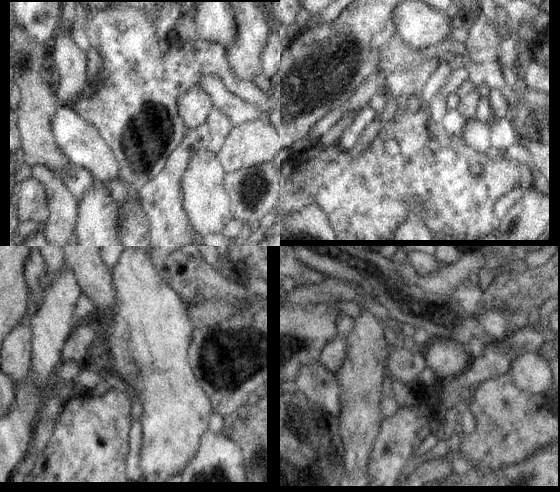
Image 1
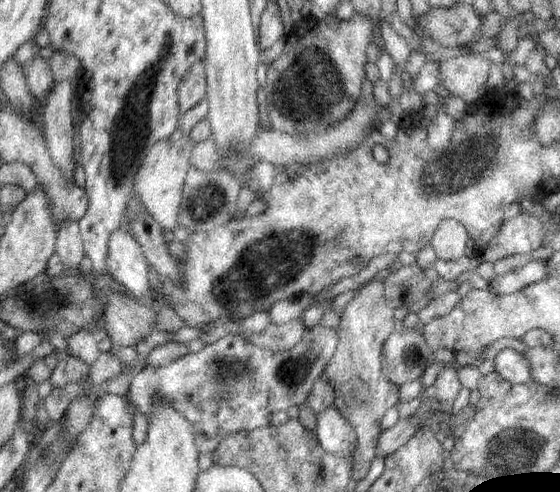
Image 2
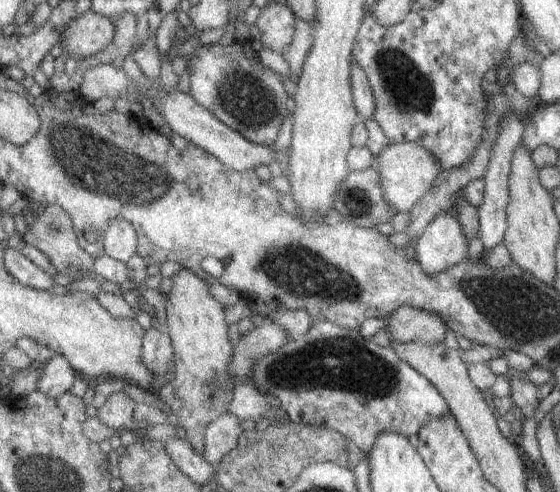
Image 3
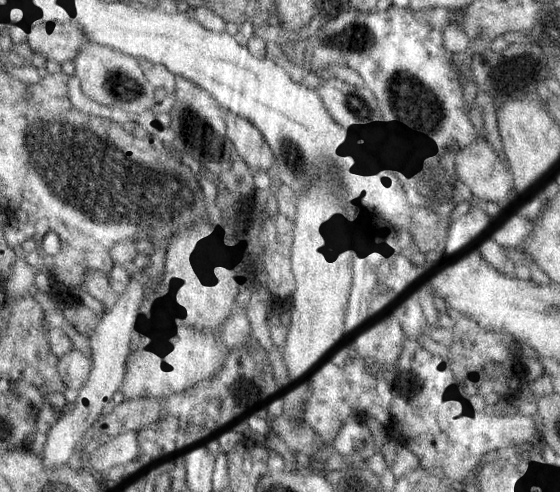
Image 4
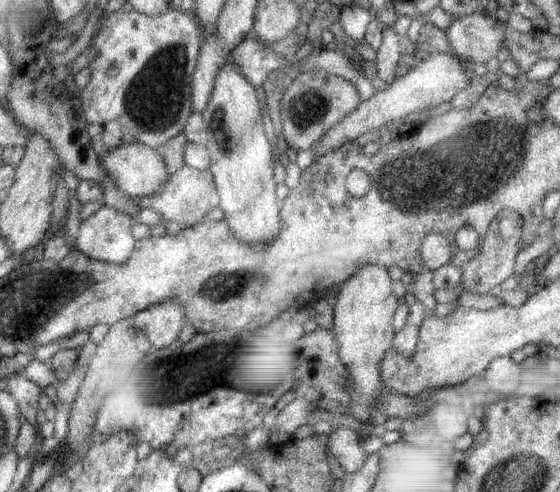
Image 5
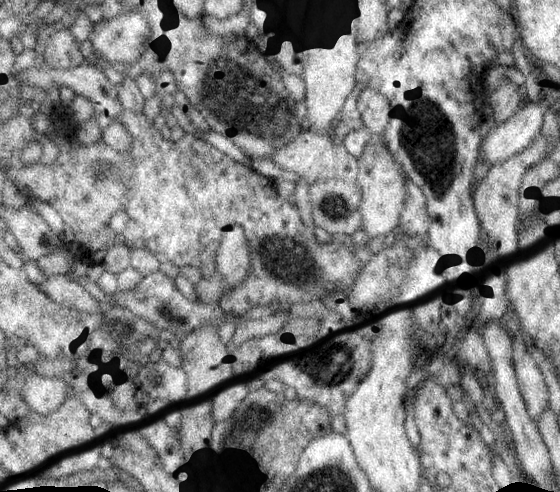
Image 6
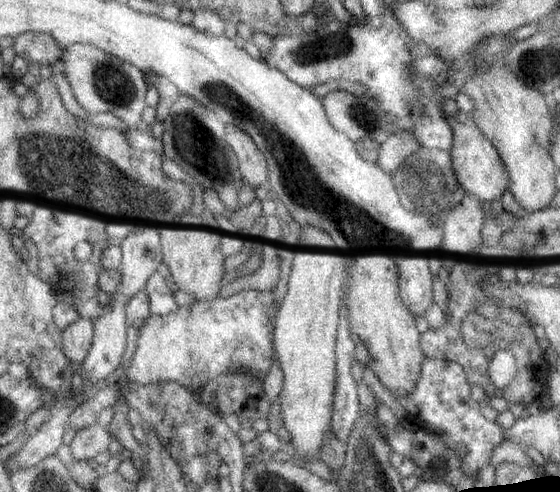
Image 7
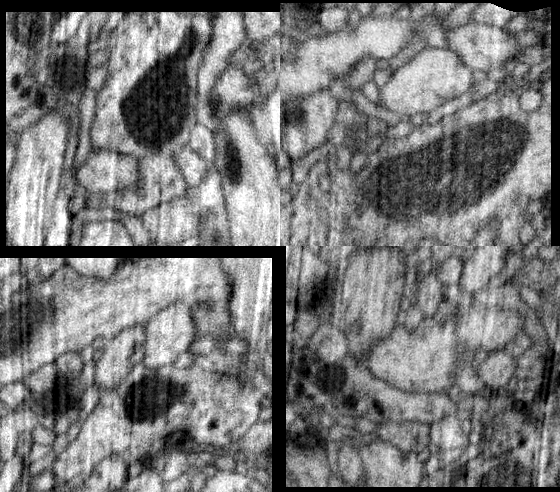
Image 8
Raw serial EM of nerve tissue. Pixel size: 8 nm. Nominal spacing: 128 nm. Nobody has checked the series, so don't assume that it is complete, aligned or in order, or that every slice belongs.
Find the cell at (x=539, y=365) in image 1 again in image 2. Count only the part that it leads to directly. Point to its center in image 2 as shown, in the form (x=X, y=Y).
(x=512, y=367)

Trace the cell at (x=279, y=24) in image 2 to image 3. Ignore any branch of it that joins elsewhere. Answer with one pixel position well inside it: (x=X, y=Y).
(x=276, y=23)

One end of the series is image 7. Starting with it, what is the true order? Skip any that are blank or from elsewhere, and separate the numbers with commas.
7, 4, 8, 5, 3, 2, 6, 1

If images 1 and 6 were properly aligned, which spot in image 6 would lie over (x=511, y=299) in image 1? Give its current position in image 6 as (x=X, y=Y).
(x=45, y=309)

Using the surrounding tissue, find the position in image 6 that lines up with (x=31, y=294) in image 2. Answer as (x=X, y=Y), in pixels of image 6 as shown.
(x=513, y=282)

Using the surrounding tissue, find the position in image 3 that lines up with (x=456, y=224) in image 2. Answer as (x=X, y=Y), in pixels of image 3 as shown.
(x=107, y=221)

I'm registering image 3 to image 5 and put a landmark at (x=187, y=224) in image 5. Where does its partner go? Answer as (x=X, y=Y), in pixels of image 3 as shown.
(x=377, y=227)

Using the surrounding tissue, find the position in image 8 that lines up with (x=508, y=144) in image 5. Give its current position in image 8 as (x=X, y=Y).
(x=498, y=144)

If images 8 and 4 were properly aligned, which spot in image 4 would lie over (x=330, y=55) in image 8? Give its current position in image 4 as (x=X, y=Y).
(x=209, y=61)

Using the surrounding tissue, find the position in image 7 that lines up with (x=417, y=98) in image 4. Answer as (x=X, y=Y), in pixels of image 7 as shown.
(x=409, y=102)

